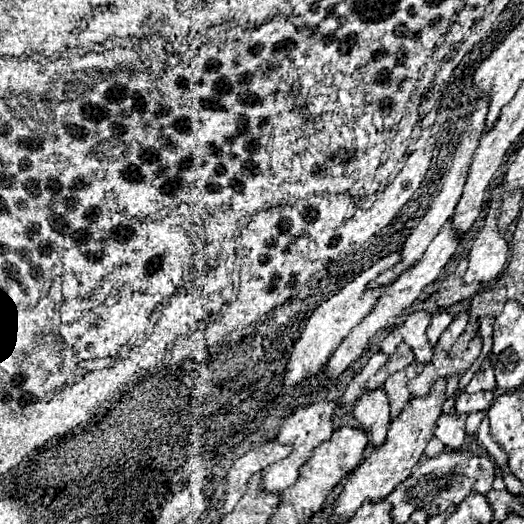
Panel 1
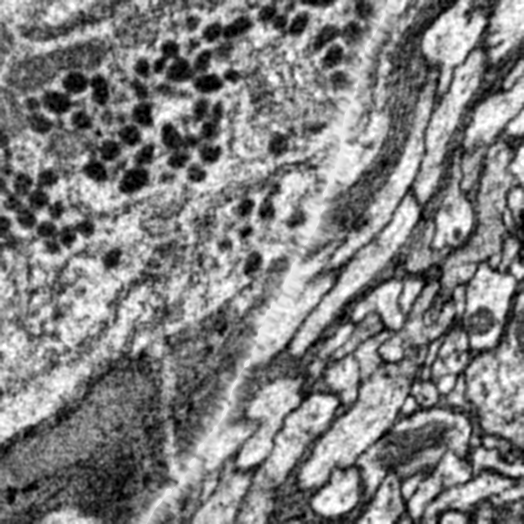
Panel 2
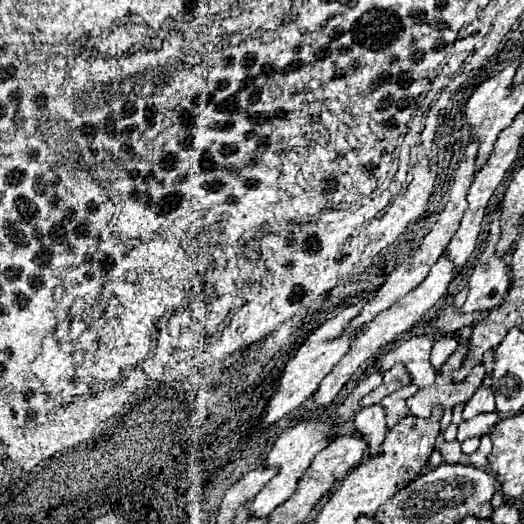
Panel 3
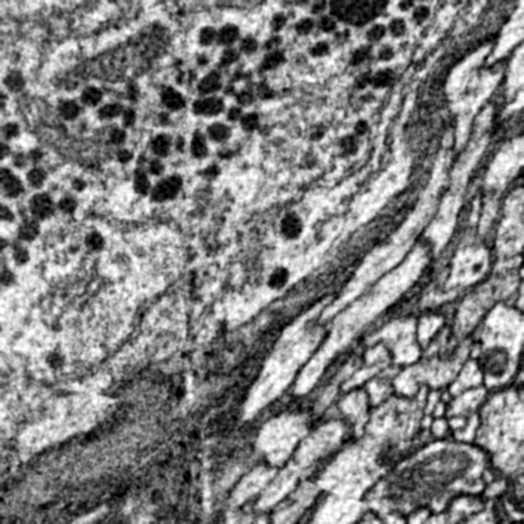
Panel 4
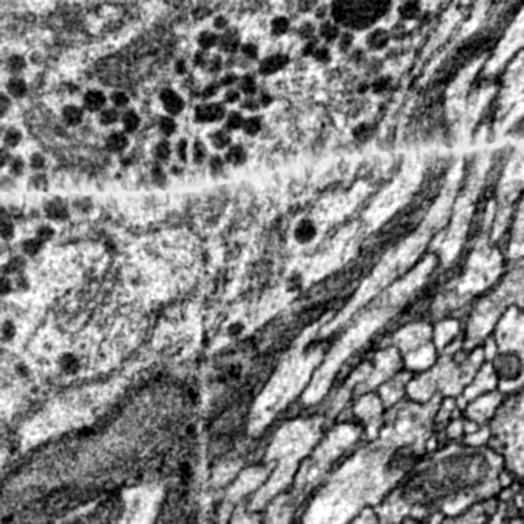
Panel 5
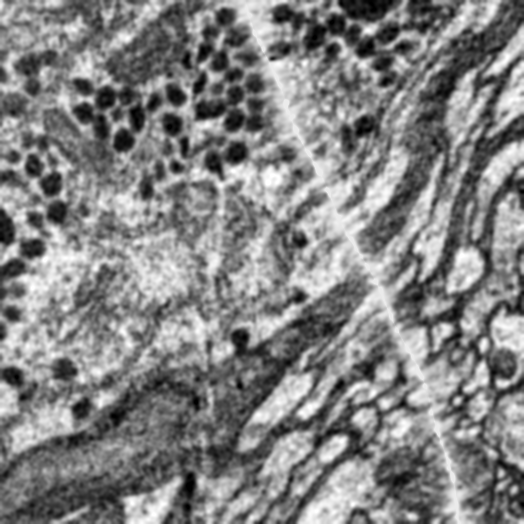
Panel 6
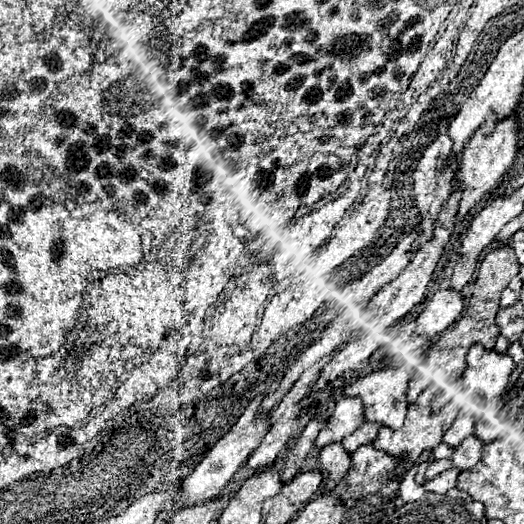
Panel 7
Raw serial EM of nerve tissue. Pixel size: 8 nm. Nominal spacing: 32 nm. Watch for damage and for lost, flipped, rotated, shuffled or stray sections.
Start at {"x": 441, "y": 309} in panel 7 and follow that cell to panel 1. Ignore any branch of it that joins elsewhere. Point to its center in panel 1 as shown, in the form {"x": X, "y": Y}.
{"x": 488, "y": 256}

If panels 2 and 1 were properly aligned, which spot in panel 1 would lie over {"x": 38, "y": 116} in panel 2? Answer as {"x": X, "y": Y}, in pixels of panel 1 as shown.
{"x": 76, "y": 124}

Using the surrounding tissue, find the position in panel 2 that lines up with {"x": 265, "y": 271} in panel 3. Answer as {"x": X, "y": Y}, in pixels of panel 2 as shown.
{"x": 223, "y": 243}

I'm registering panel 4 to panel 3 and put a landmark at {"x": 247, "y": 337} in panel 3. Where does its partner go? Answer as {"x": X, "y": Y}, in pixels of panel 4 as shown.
{"x": 230, "y": 323}

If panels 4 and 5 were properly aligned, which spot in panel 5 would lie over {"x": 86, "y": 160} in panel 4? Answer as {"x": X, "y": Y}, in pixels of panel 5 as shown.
{"x": 88, "y": 166}

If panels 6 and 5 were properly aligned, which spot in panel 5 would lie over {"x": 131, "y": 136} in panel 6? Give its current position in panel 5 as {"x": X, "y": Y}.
{"x": 123, "y": 138}

